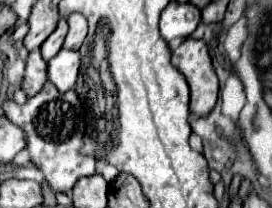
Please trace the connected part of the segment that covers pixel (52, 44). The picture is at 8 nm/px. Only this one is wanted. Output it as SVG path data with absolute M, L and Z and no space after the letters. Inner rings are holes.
M60 18L58 28L56 28L56 30L44 40L44 44L40 46L44 60L50 60L50 58L54 58L54 56L60 52L62 44L64 44L64 34L68 34L68 22L66 22L66 18Z

